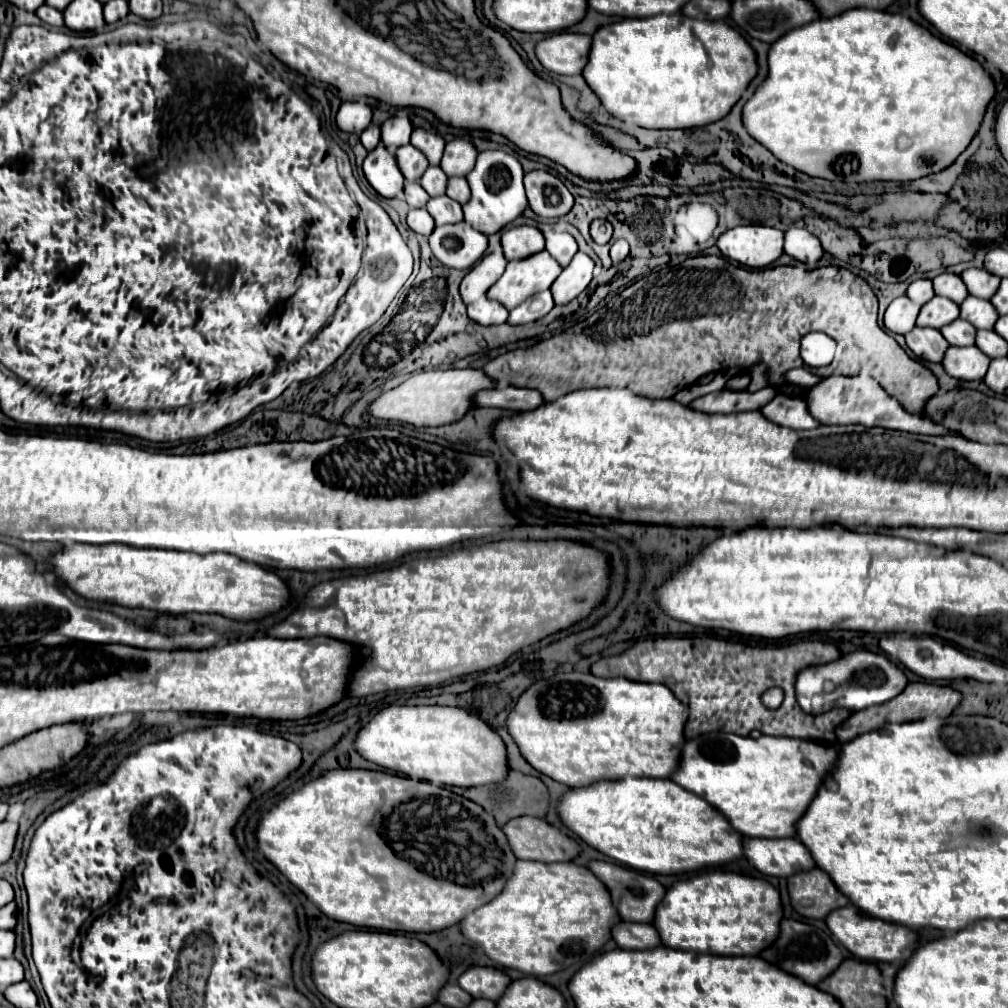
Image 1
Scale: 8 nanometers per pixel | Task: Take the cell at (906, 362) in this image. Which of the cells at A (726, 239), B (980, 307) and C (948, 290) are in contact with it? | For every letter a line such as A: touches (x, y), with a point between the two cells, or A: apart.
A: touches (744, 265)
B: apart
C: apart

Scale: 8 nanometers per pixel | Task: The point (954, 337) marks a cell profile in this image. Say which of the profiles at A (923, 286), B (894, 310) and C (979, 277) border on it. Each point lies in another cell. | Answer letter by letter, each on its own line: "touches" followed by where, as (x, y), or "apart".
A: apart
B: apart
C: apart

